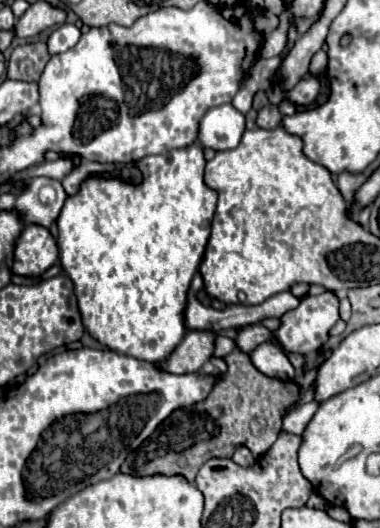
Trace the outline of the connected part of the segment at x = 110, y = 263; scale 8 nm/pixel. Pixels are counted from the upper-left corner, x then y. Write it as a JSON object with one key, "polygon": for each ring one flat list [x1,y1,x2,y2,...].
{"polygon":[[190,144,186,148,176,148,176,150,170,150,170,152,146,156,140,162,136,162,136,166,138,166,138,170,144,176,140,184,130,184,130,182,126,182,124,178,118,178,118,176,104,178,104,176,90,174,80,184,80,190,74,196,66,198,66,202,62,206,62,212,60,212,58,220,56,220,56,224,58,224,58,248,60,248,60,262,62,262,66,274,70,276,70,280,74,284,74,292,76,292,76,298,78,298,78,308,80,308,82,322,84,322,86,330,94,338,98,338,102,344,110,346,112,350,116,350,120,354,134,356,134,358,146,360,146,362,164,362,168,358,168,354,184,338,186,294,188,294,188,286,192,282,192,276,198,270,198,264,200,264,202,254,204,254,204,246,206,246,208,236,210,236,210,224,212,224,212,216,214,216,214,210,216,210,218,192,208,188,206,182,204,182,206,158,204,158,202,146,198,146,198,144]]}

